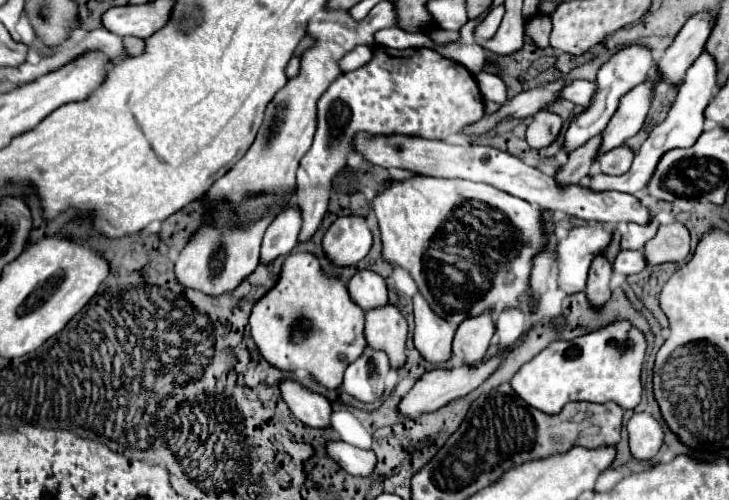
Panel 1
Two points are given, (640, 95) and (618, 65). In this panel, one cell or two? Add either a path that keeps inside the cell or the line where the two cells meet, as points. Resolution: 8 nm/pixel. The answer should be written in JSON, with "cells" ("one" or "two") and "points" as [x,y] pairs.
{"cells":"two","points":[[602,135],[609,120],[617,111],[623,96],[633,90],[635,86],[648,81],[650,73],[653,72]]}

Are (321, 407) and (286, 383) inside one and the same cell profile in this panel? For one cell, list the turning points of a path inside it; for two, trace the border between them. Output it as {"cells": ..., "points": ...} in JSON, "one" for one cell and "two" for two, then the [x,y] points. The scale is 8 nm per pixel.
{"cells":"one","points":[[312,400]]}

